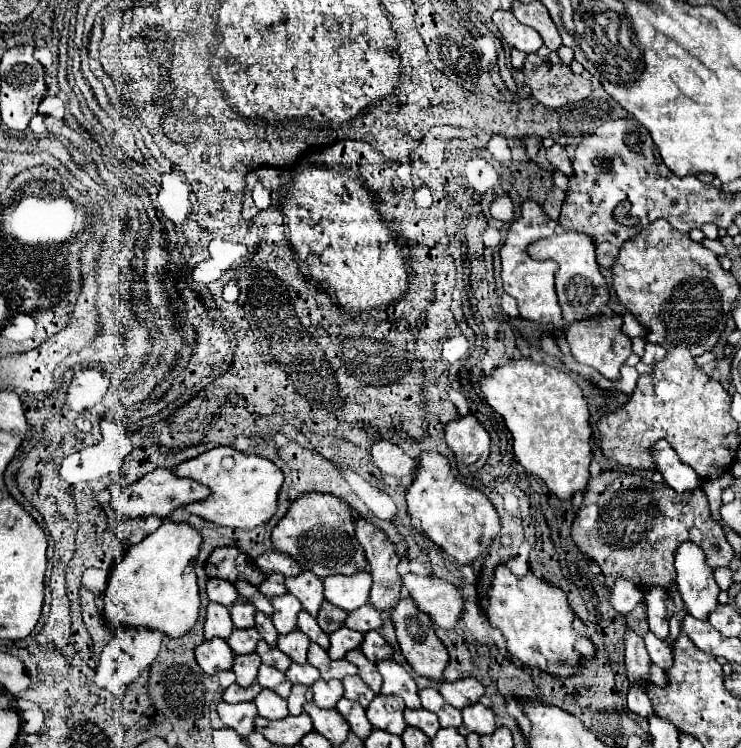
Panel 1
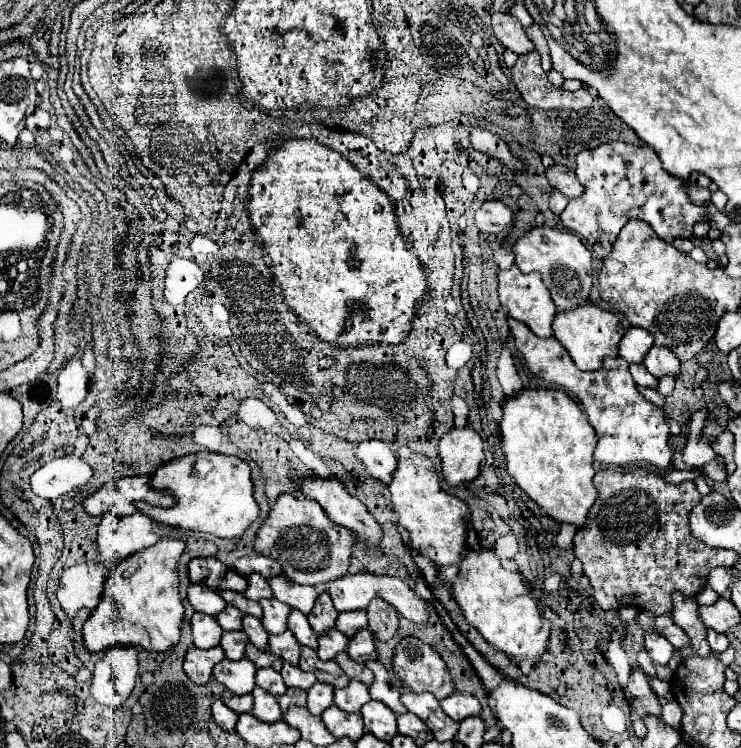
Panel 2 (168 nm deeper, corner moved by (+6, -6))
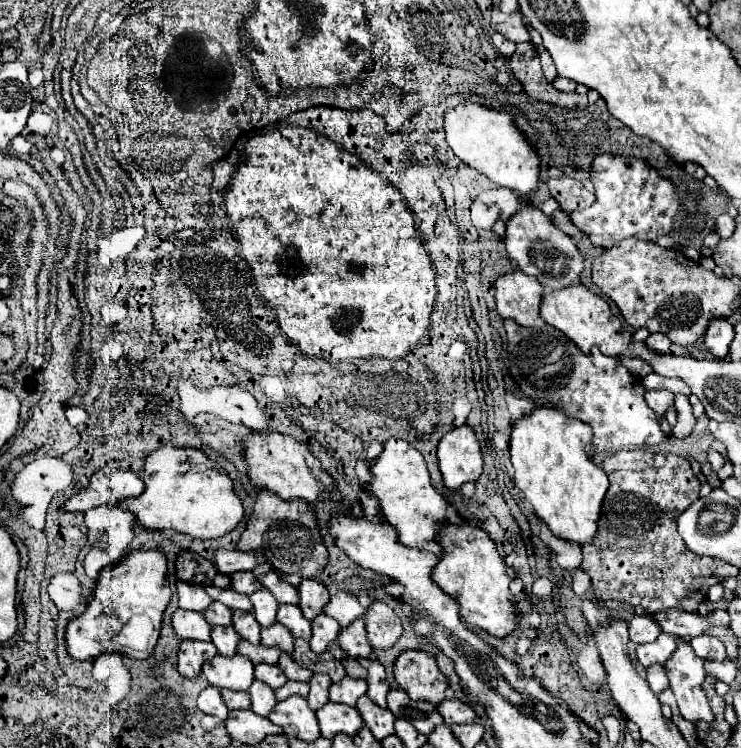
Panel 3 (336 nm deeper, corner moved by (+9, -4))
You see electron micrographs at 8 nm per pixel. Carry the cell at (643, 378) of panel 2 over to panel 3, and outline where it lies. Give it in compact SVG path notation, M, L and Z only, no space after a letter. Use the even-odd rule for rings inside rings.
M646 390L644 400L658 414L658 418L662 418L666 414L666 408L674 404L672 392L668 392L668 390Z

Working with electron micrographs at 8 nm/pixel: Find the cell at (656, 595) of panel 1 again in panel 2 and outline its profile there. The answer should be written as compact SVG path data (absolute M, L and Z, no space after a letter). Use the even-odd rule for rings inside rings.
M657 632L645 634L645 650L649 652L653 664L659 664L659 666L667 664L671 660L673 652L675 652L675 648L663 636L659 636Z

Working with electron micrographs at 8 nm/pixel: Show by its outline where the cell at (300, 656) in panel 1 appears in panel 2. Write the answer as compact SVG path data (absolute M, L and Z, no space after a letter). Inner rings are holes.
M285 630L283 634L269 636L269 650L275 656L281 656L283 660L291 662L293 666L299 664L299 642L295 640L295 636L289 630Z

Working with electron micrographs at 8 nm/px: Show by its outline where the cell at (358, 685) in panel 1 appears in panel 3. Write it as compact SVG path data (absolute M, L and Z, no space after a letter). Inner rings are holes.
M346 676L342 682L330 686L330 700L356 706L356 700L366 694L366 680L356 680Z

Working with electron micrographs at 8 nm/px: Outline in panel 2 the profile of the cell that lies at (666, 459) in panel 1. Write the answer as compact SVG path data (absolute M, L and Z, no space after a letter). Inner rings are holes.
M509 318L509 328L515 338L517 350L523 354L527 368L551 386L565 386L569 396L581 402L583 412L589 418L589 424L595 428L599 442L595 448L595 460L603 464L627 466L637 460L645 460L665 470L671 464L669 438L671 430L665 420L663 408L657 408L639 394L631 372L629 362L621 356L605 358L603 366L595 372L583 372L575 366L569 352L559 344L557 338L539 338L523 322Z

